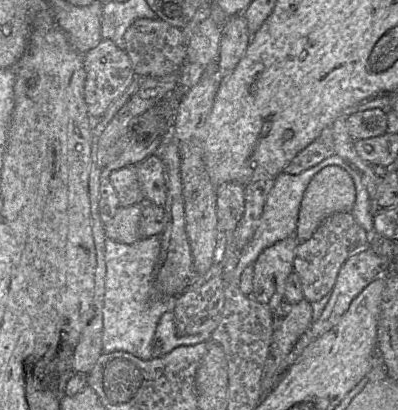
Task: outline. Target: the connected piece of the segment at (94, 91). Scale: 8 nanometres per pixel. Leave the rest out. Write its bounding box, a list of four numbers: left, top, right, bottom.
[83,38,135,118]

